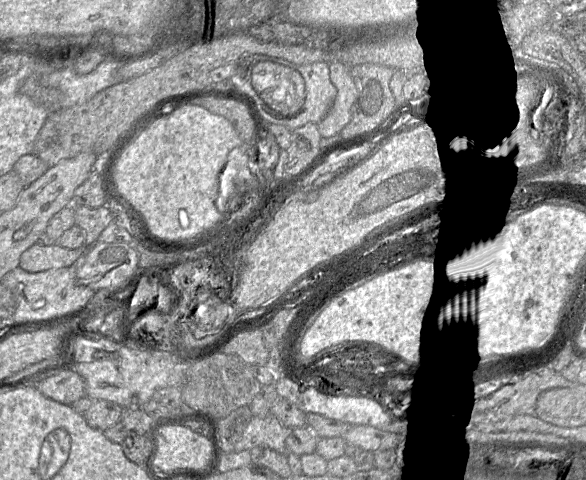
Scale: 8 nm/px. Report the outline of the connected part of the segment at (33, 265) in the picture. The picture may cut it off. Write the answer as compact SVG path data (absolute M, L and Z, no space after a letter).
M36 243L23 252L18 267L29 273L38 273L70 267L83 255L84 249L67 249L57 244L45 246Z

